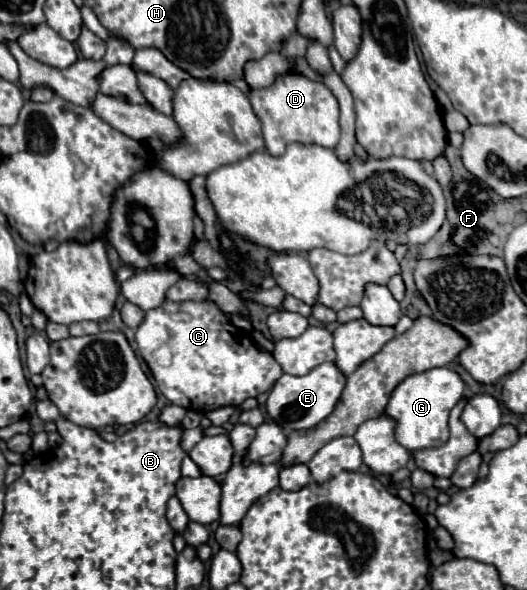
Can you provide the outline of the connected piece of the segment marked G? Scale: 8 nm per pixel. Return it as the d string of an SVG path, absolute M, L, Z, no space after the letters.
M435 367L423 373L409 375L391 393L385 413L397 421L395 437L407 451L417 451L425 447L439 447L449 439L447 419L451 409L463 399L465 383L457 371L449 367Z

